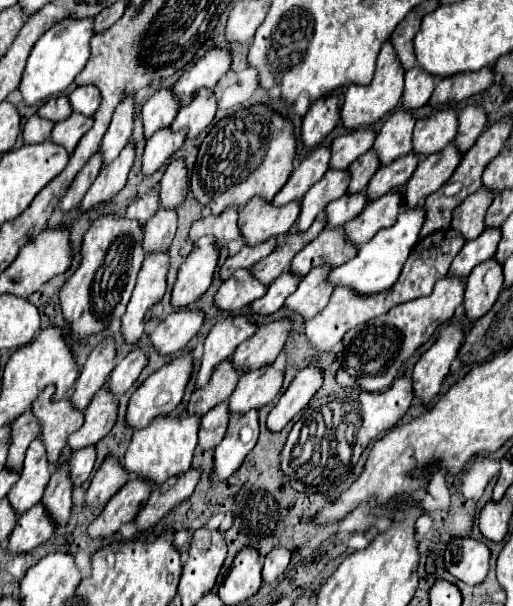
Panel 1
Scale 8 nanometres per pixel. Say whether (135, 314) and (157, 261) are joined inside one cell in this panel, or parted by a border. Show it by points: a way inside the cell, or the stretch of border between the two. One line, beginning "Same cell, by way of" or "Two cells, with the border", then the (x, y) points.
Same cell, by way of (144, 289)

